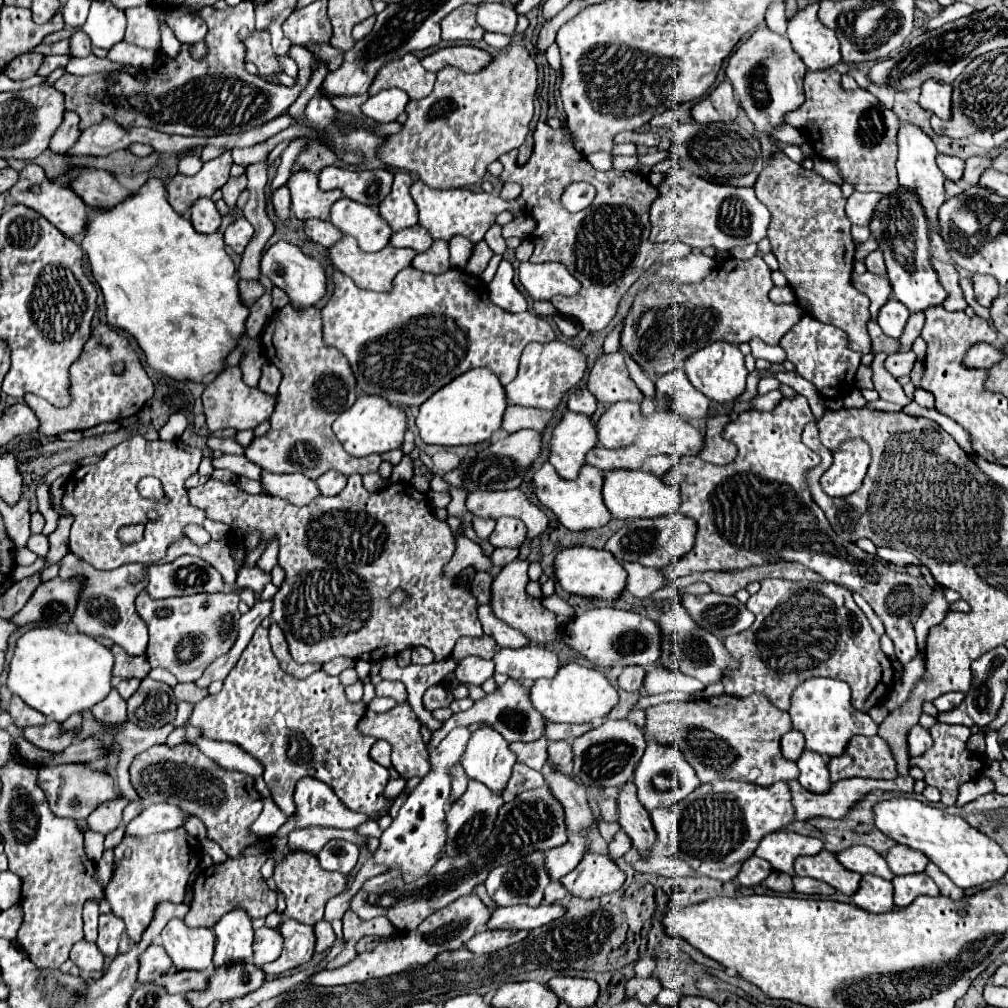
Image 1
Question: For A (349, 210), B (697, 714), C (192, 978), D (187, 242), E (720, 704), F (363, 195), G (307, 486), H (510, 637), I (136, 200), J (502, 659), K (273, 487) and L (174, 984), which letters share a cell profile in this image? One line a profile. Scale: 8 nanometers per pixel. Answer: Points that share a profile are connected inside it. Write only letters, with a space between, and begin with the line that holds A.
A
B E
C L
D I
F
G K
H
J

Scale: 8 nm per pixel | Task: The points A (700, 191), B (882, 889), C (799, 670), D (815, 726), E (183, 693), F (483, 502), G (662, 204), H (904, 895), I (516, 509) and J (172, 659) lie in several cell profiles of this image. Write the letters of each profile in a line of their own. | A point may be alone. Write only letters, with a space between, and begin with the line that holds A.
A G
B
C
D
E
F I
H
J

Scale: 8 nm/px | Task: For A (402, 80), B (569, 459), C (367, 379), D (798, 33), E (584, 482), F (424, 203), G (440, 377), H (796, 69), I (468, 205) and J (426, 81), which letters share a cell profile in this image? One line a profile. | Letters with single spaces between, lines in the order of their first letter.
A J
B
C G
D
E
F I
H

